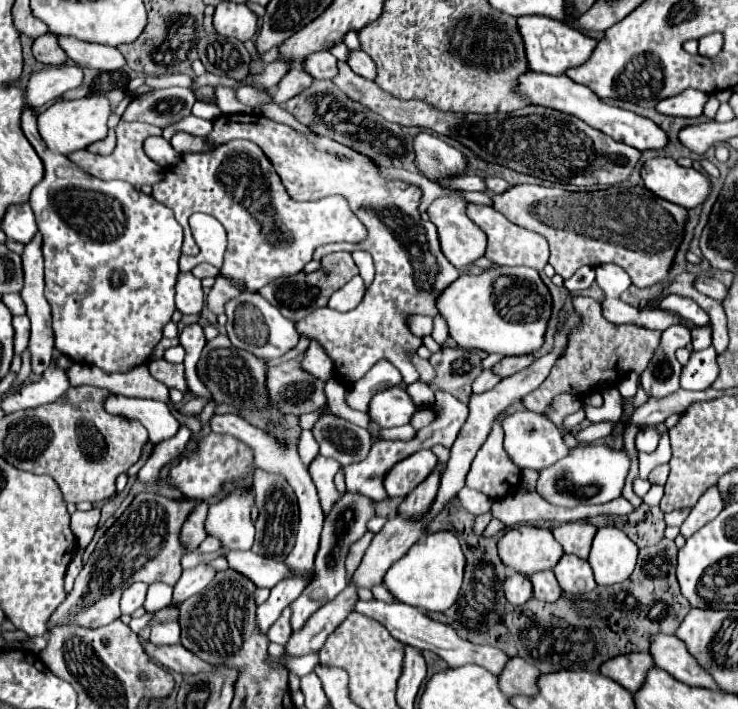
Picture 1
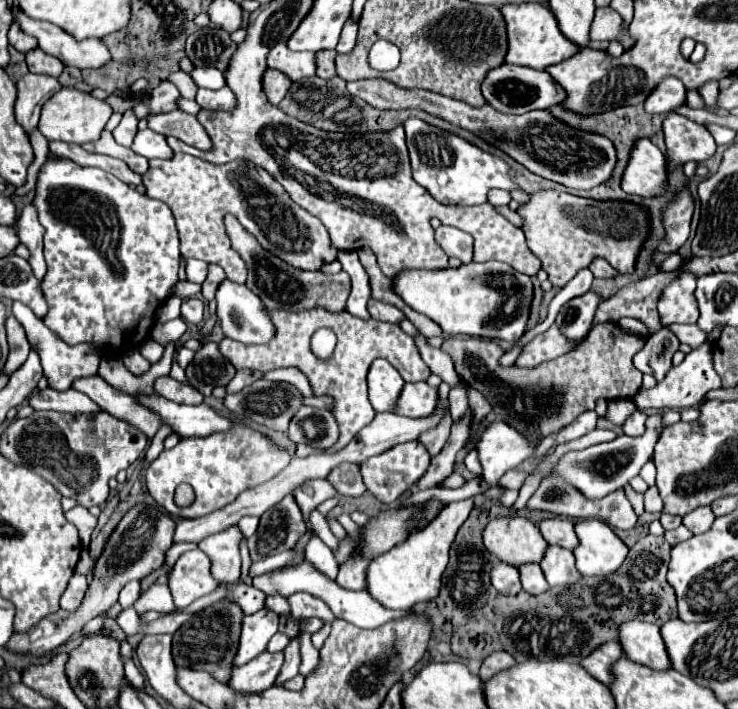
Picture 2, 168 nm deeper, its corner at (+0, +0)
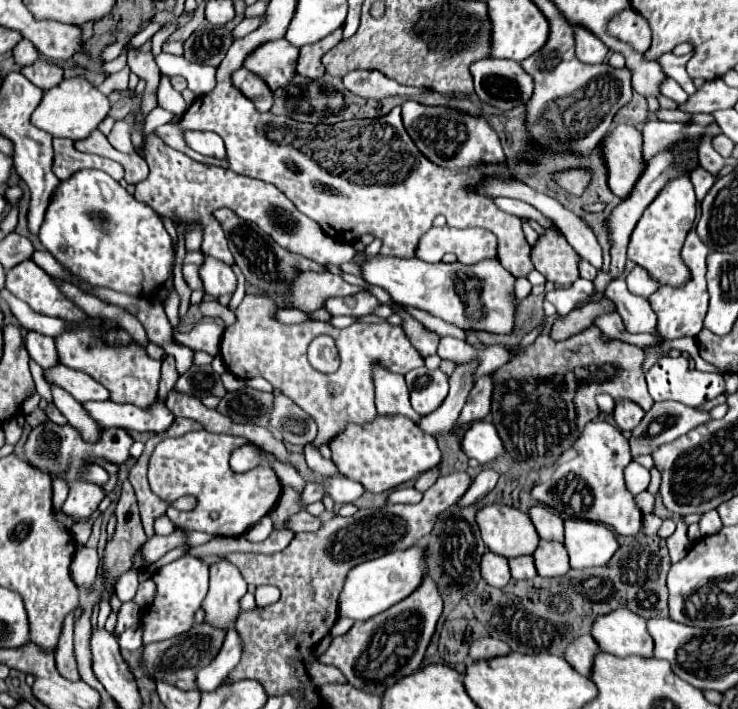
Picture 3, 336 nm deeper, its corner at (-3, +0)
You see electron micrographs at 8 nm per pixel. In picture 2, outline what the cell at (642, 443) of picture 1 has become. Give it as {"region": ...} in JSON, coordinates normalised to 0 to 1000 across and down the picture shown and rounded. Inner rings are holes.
{"region":[[[860,580],[844,599],[844,608],[847,614],[852,616],[869,616],[874,611],[874,594],[877,594],[877,585],[871,585],[869,580]]]}

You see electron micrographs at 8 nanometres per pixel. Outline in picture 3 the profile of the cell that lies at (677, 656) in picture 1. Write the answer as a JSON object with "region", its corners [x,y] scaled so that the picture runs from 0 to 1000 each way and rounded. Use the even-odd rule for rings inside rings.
{"region":[[[840,856],[808,870],[799,896],[810,907],[813,918],[837,927],[883,927],[886,918],[886,904],[881,904],[881,893],[875,893],[875,873],[864,870],[854,859]]]}

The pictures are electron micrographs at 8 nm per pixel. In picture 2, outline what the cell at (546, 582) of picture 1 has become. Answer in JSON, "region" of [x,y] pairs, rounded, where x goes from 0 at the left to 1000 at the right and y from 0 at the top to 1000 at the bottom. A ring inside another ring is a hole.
{"region":[[[720,794],[720,797],[706,797],[703,800],[703,808],[706,808],[706,822],[709,822],[709,831],[720,839],[733,839],[744,831],[744,822],[733,805],[733,800],[728,794]]]}

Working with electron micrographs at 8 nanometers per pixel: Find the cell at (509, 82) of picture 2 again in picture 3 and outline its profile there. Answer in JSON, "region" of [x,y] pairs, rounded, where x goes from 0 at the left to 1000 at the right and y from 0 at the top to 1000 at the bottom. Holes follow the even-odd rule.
{"region":[[[656,80],[637,92],[637,103],[650,142],[683,157],[710,148],[724,126],[724,114],[699,86]]]}

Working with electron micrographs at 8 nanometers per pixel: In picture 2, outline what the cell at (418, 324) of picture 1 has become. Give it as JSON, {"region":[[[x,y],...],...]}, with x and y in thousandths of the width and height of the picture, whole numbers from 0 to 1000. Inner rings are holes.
{"region":[[[503,422],[497,433],[500,433],[500,441],[503,441],[503,447],[508,447],[511,453],[543,456],[546,450],[551,450],[546,439],[541,439],[538,433],[533,433],[533,430],[527,430],[527,427],[516,427],[516,425],[511,425],[511,422]]]}

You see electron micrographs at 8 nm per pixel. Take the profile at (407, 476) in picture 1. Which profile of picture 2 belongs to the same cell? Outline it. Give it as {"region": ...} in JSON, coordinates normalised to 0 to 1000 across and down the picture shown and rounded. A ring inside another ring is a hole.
{"region":[[[557,622],[557,625],[546,625],[546,628],[535,628],[533,633],[516,639],[516,642],[508,642],[497,650],[489,653],[489,670],[492,670],[492,678],[497,684],[497,690],[519,709],[533,709],[538,707],[557,684],[562,684],[570,670],[579,664],[581,659],[581,650],[584,650],[584,642],[581,636],[576,633],[573,625],[568,622]]]}

